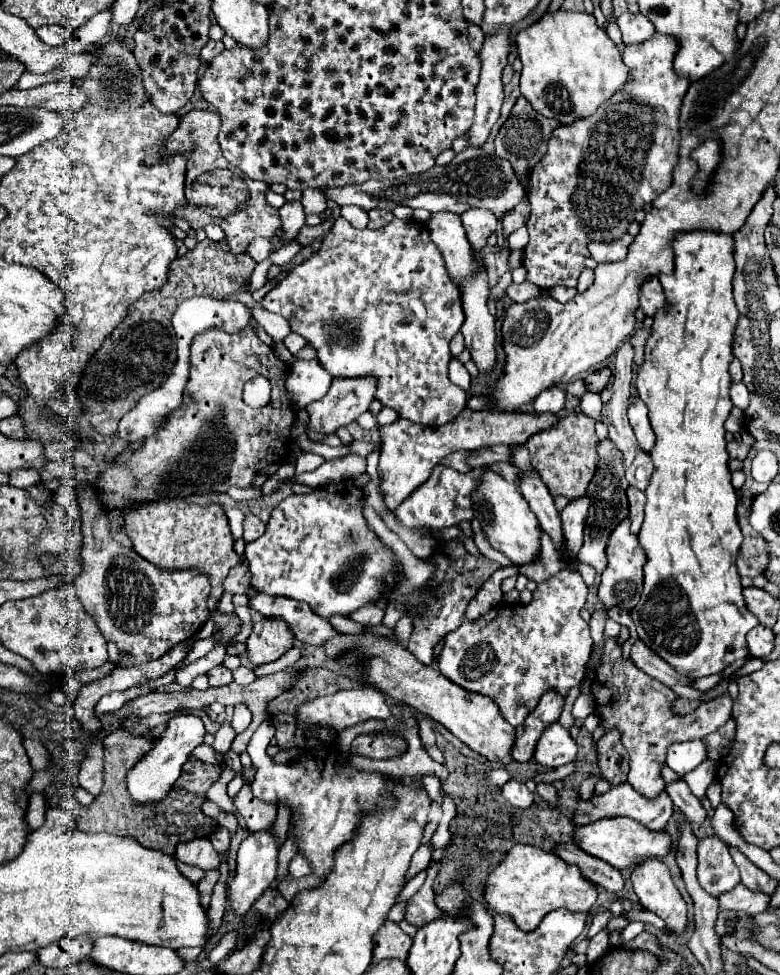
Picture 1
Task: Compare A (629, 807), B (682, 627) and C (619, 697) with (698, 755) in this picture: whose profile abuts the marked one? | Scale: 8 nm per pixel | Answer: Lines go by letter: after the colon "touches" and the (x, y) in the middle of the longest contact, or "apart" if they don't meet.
A: apart
B: apart
C: touches (679, 741)

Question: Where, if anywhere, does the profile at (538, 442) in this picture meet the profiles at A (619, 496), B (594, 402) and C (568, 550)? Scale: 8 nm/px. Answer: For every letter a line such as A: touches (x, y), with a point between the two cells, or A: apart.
A: touches (595, 467)
B: touches (590, 416)
C: touches (577, 499)

